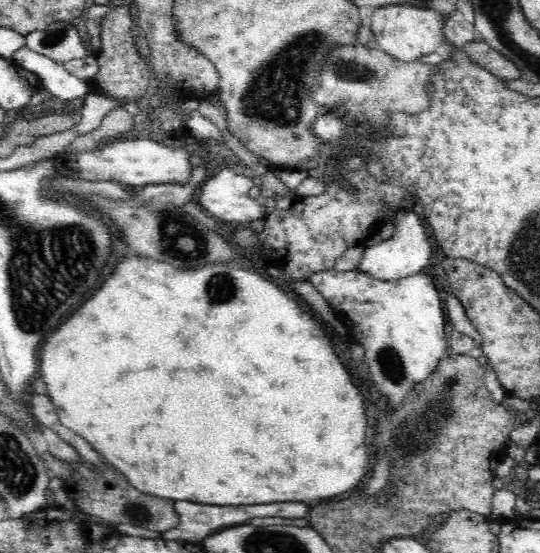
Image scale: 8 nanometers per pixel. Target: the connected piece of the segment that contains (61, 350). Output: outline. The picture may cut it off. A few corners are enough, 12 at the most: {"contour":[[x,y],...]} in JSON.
{"contour":[[146,257],[44,343],[59,421],[210,505],[367,480],[366,404],[258,269]]}

